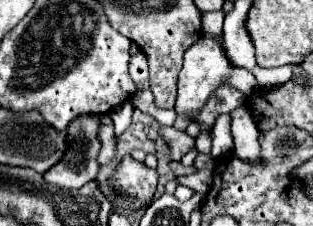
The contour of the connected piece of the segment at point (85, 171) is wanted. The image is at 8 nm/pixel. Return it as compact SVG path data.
M79 116L67 128L69 152L65 152L63 160L45 174L49 184L77 190L89 180L95 180L99 172L97 154L101 148L101 142L97 140L97 118L99 116Z

